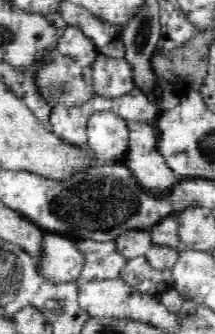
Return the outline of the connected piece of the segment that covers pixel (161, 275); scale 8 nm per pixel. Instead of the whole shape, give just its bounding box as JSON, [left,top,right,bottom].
[118,256,171,303]

